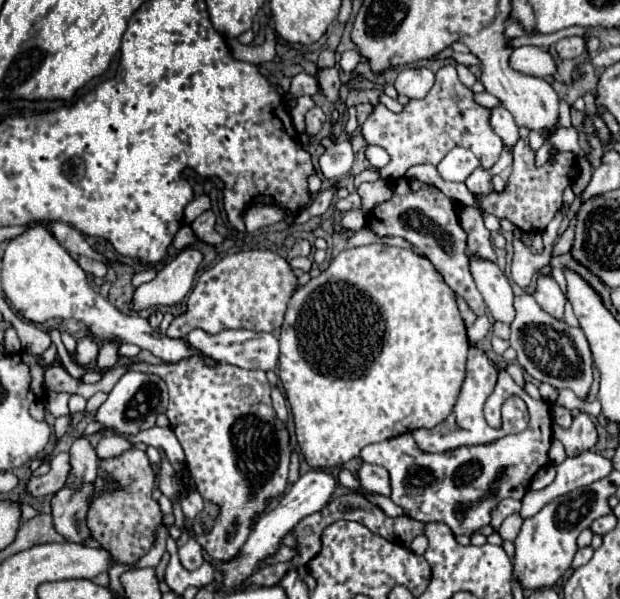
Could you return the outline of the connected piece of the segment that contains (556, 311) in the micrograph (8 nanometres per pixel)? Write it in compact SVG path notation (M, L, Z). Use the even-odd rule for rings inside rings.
M540 276L538 284L536 284L536 292L534 292L536 302L540 304L540 308L544 312L548 312L550 316L562 320L564 318L564 304L566 298L562 294L562 290L558 288L558 284L554 282L552 276Z

